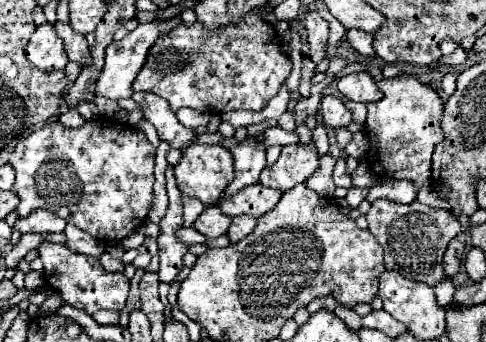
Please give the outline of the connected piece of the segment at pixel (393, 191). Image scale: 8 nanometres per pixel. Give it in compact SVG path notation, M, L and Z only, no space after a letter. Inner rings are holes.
M384 180L372 186L368 194L368 202L374 202L376 198L390 198L398 202L414 202L418 194L418 188L410 180Z

